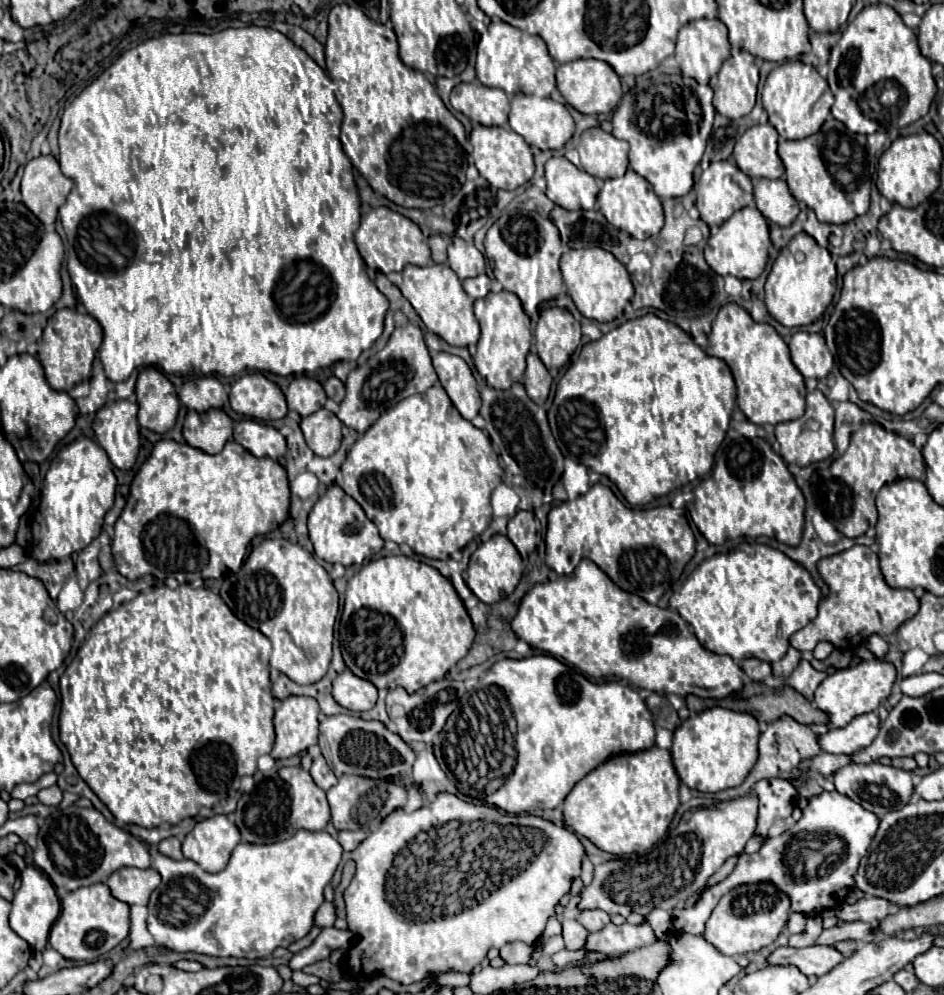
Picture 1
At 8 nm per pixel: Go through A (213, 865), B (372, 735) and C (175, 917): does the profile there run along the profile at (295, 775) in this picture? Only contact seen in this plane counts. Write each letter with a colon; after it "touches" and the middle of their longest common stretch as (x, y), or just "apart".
A: touches (237, 828)
B: apart
C: touches (283, 839)

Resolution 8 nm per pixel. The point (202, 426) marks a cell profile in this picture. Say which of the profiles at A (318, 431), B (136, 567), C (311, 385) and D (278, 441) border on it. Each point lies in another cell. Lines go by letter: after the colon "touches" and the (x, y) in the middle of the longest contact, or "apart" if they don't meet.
A: apart
B: touches (204, 451)
C: apart
D: touches (233, 430)

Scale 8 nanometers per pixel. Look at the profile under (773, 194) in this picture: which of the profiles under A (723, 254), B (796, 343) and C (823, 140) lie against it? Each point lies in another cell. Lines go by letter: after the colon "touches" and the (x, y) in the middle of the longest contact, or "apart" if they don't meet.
A: touches (761, 213)
B: apart
C: touches (790, 192)

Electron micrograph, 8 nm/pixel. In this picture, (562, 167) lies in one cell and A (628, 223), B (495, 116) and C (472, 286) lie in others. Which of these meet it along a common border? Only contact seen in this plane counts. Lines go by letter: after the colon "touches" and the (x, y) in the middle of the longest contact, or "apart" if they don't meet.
A: touches (597, 195)
B: apart
C: apart

